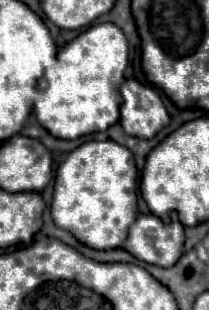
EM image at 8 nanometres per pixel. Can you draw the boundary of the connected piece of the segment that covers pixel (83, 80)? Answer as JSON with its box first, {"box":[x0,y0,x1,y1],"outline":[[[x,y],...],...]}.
{"box":[29,22,129,140],"outline":[[[111,22],[89,26],[83,34],[79,34],[77,38],[73,38],[62,48],[57,47],[55,60],[45,68],[43,76],[37,78],[33,108],[31,108],[29,116],[35,114],[39,124],[51,136],[65,138],[65,140],[73,140],[73,138],[79,138],[79,136],[85,136],[91,132],[107,130],[109,126],[117,124],[117,120],[119,120],[119,106],[123,102],[121,94],[119,94],[119,86],[123,82],[127,58],[129,58],[129,46],[127,46],[127,38],[121,32],[121,28],[117,28]]]}

